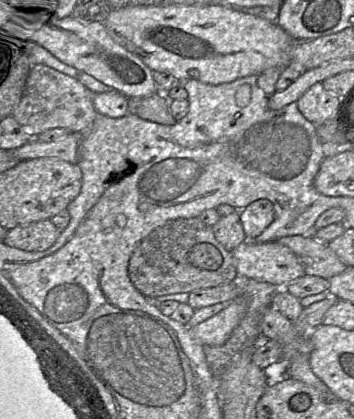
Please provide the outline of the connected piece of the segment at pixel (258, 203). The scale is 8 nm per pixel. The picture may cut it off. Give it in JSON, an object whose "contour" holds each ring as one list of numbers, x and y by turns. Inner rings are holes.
{"contour":[[258,199,244,209,236,210,240,213,246,241,254,240,274,220,274,206,267,199]]}

